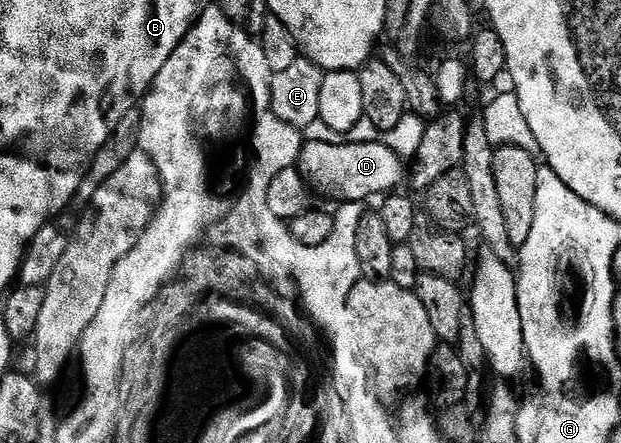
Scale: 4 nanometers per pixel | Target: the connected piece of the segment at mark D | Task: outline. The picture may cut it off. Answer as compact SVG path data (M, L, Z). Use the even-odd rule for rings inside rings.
M334 140L338 142L310 142L307 141L302 147L296 167L306 181L311 191L319 190L330 198L335 198L335 203L361 202L365 203L366 198L373 194L386 196L397 191L398 186L404 182L404 162L392 148L385 145L382 140L376 142L346 142L350 140Z

